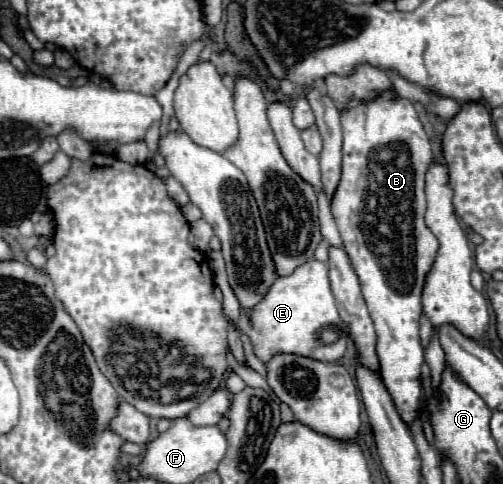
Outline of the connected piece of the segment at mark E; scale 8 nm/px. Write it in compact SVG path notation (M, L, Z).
M317 260L305 262L291 276L277 278L251 312L241 310L238 324L253 344L255 356L263 362L275 354L299 354L321 362L335 362L345 354L349 336L333 302L327 264Z

